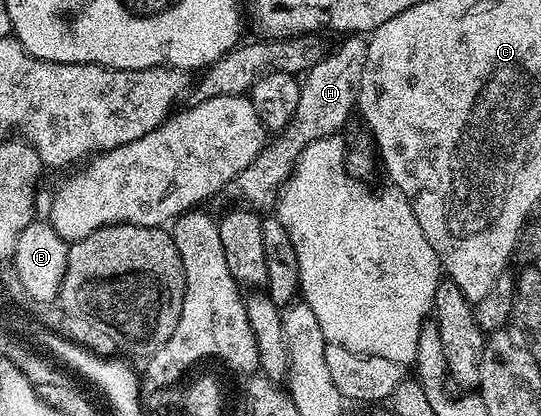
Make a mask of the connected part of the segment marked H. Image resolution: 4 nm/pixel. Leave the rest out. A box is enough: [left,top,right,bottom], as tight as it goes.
[229,33,367,213]

